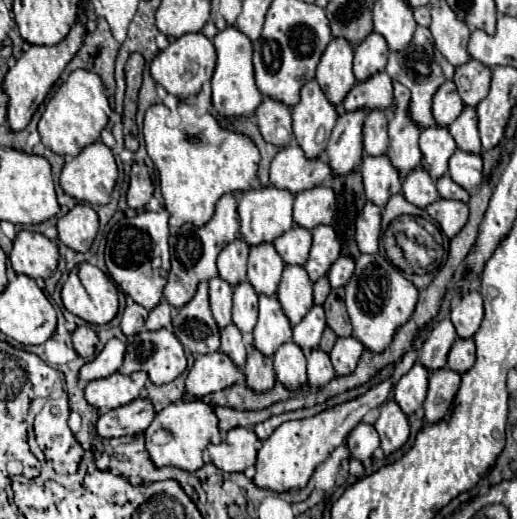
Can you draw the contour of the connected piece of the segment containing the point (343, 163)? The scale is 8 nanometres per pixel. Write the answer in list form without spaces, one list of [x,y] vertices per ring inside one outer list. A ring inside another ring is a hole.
[[[364,109],[340,113],[336,127],[328,141],[328,165],[336,175],[346,175],[362,161],[362,127]]]

